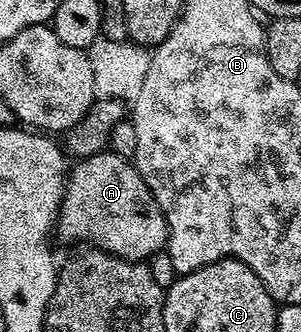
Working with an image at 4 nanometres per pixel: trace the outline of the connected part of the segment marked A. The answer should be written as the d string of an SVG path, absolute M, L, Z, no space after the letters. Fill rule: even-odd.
M108 150L95 154L94 156L88 156L85 160L77 160L72 165L71 171L68 173L65 182L65 193L61 199L61 208L57 212L57 222L55 225L56 239L61 239L65 244L81 244L77 246L92 246L95 248L102 248L105 252L110 252L113 256L118 256L124 260L136 260L138 262L148 261L149 257L153 256L157 252L162 251L169 243L169 227L165 221L165 215L163 210L159 206L159 202L155 202L155 198L151 194L151 190L147 186L147 182L143 182L143 178L137 172L137 165L130 162L124 156L116 156L115 153Z

